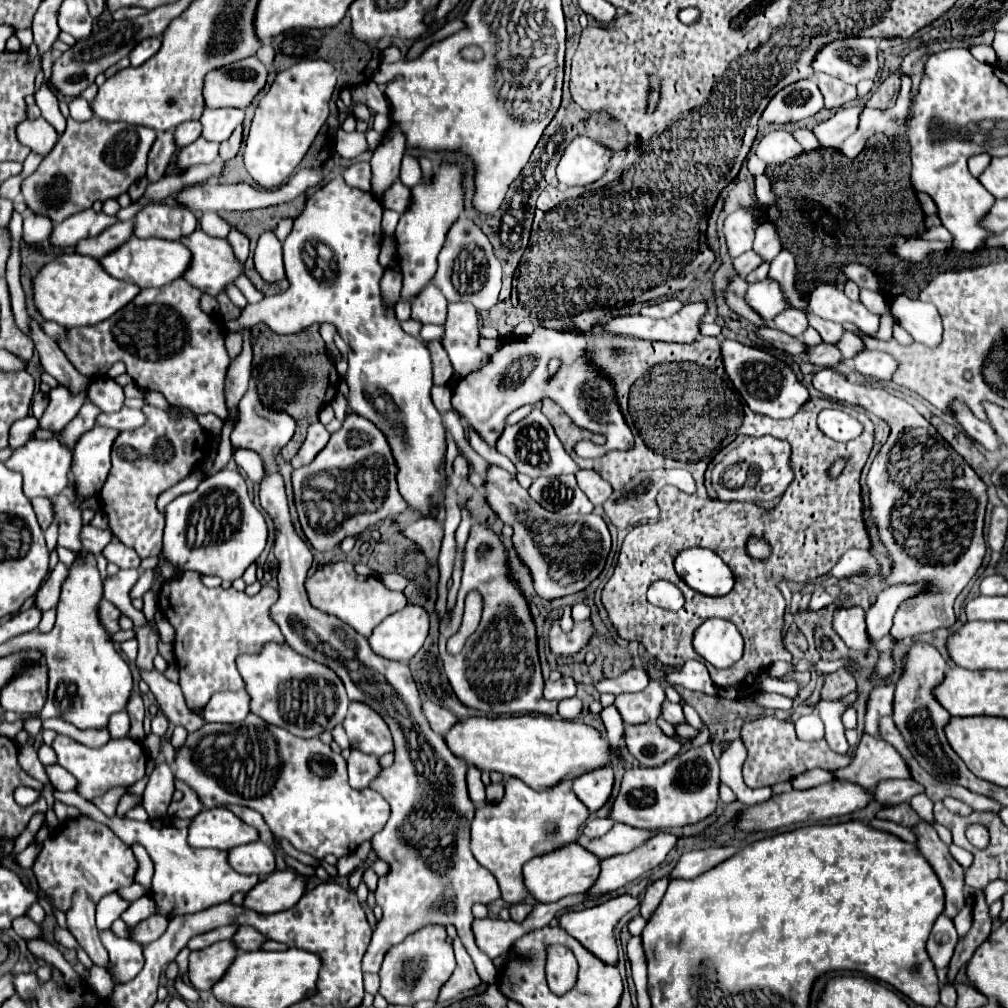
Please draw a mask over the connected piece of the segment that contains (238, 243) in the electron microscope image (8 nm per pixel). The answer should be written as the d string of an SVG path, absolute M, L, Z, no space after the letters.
M232 228L230 234L228 234L228 240L230 240L232 248L234 248L234 254L238 254L240 260L244 262L248 258L248 238L246 238L246 234L242 234L236 228Z

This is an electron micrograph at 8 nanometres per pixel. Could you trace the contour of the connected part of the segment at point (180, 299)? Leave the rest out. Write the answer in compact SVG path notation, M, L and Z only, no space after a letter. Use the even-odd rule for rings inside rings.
M178 278L168 286L142 290L126 308L118 310L110 320L104 320L102 324L88 328L70 328L70 336L66 336L58 344L74 364L74 368L88 378L106 376L110 366L122 360L126 364L126 372L142 390L162 392L172 406L186 406L194 414L212 412L218 418L226 418L228 406L224 400L224 378L230 364L230 356L224 346L226 330L220 318L216 318L214 314L206 314L200 308L200 298L202 292L198 288L190 286L190 282L184 278Z

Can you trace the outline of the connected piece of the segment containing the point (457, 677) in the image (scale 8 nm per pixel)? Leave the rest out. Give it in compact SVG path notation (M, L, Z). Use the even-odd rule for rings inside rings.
M472 526L472 532L466 540L466 546L464 546L464 576L462 576L462 584L460 584L460 590L458 590L458 602L456 602L454 618L452 620L444 618L444 622L440 626L438 646L440 646L440 658L442 658L442 664L444 664L444 672L450 680L450 686L464 706L486 712L486 714L496 714L496 716L502 716L502 714L548 714L548 716L554 716L556 714L558 702L550 702L542 696L542 688L544 688L542 678L536 678L536 680L530 678L530 664L540 664L538 636L536 636L536 624L534 624L532 614L530 614L530 604L524 598L524 594L520 592L518 582L510 574L508 552L506 552L500 536L496 532L492 532L488 526ZM482 542L490 542L490 548L492 548L490 558L478 558L476 556L476 548ZM470 590L478 590L484 596L484 614L482 614L480 626L466 640L460 654L448 654L446 652L446 640L450 636L454 636L460 628L462 614L464 614L464 596Z

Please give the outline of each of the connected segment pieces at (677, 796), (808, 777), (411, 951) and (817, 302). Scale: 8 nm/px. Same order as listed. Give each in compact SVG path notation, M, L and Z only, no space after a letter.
M710 744L692 748L670 762L656 768L632 768L624 774L620 794L614 802L610 818L624 822L634 828L654 830L654 828L674 828L696 824L718 806L718 788L720 788L720 768L718 758L712 754Z
M814 768L810 772L804 772L804 774L798 774L794 780L792 780L792 788L794 790L808 790L808 788L814 788L814 786L820 786L824 782L832 782L834 780L834 774L830 770L822 770L822 768Z
M428 924L418 932L406 936L404 942L392 946L380 968L380 994L388 1000L388 1004L406 1004L412 1006L420 1000L438 1000L438 992L442 984L452 976L456 968L452 942L448 942L446 928L440 924Z
M830 284L818 286L808 300L808 308L812 314L834 320L834 322L852 322L866 334L878 332L878 316L868 312L862 302L852 302L842 290Z

